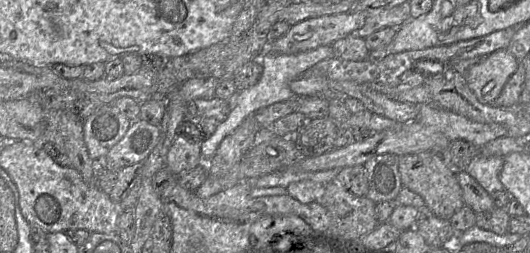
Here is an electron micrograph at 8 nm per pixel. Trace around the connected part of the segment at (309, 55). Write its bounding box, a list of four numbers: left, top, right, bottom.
[200,46,333,164]

